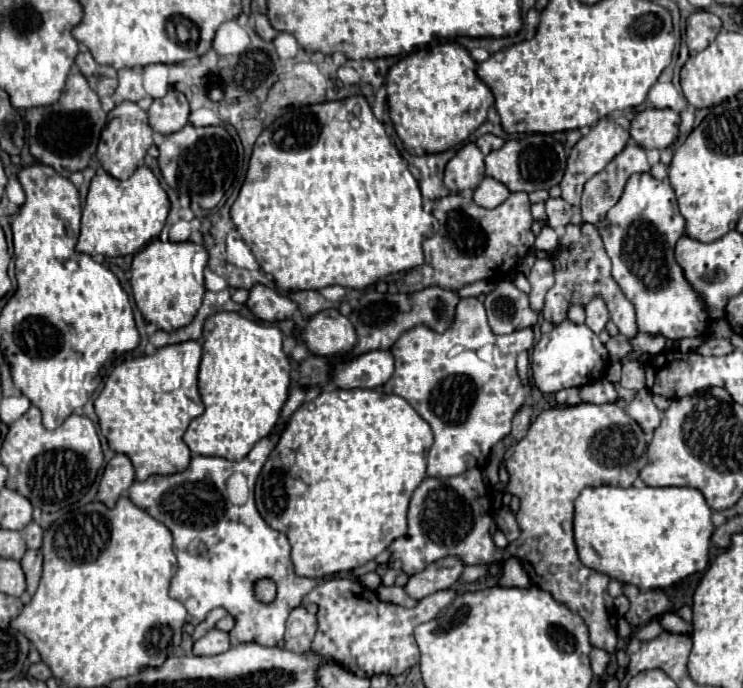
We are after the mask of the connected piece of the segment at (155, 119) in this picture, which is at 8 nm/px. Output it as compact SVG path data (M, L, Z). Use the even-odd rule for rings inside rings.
M169 90L167 96L153 100L149 108L149 126L161 134L173 134L189 122L189 104L177 90Z

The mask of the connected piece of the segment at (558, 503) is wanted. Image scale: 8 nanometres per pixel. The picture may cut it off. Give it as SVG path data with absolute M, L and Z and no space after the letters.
M581 402L577 406L561 406L545 410L537 416L537 420L531 424L527 436L505 454L505 466L509 470L509 484L499 486L505 492L511 492L521 500L521 508L517 512L517 522L521 528L521 536L509 544L503 558L499 558L495 564L505 564L511 556L519 558L525 566L523 570L531 578L531 582L541 588L549 590L557 602L563 606L569 606L573 614L581 614L585 618L585 624L589 626L591 644L595 648L603 648L609 654L617 650L617 618L615 618L615 606L613 598L607 592L609 576L601 574L593 568L587 568L577 554L575 538L573 538L573 508L575 498L579 492L587 486L633 486L635 478L639 476L639 458L645 454L645 434L641 426L629 418L617 404L587 404Z

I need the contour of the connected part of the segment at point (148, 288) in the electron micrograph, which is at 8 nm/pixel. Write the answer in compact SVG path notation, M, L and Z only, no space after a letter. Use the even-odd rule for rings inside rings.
M187 240L187 242L149 242L141 252L135 254L131 266L131 286L133 298L139 312L147 322L155 324L165 332L175 332L187 326L197 314L203 294L203 270L209 262L209 254L203 246Z

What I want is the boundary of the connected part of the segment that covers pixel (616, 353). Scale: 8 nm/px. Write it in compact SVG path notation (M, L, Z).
M623 334L611 336L605 346L607 346L607 350L609 350L609 358L611 358L611 360L623 360L625 356L629 356L629 354L635 350L633 344L631 344L631 340L625 338Z

